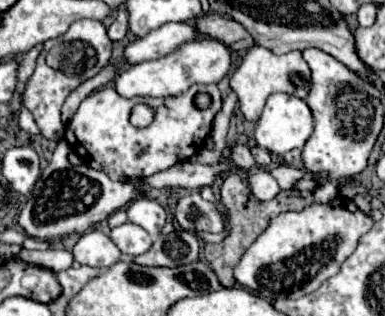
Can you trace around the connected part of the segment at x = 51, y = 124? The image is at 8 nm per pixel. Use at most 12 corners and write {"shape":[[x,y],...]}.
{"shape":[[80,19],[44,43],[24,107],[46,139],[60,109],[112,57],[102,21]]}

